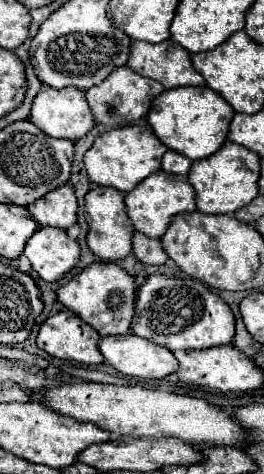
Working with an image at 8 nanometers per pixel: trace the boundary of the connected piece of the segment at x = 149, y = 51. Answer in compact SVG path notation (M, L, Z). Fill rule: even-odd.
M173 39L155 45L147 41L133 41L127 67L139 71L143 77L159 81L165 89L185 85L205 87L205 79L195 71L189 51Z

